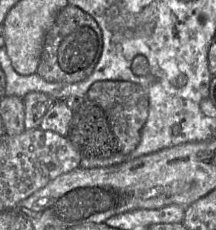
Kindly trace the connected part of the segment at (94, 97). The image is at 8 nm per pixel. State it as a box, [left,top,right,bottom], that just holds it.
[86,80,148,153]

